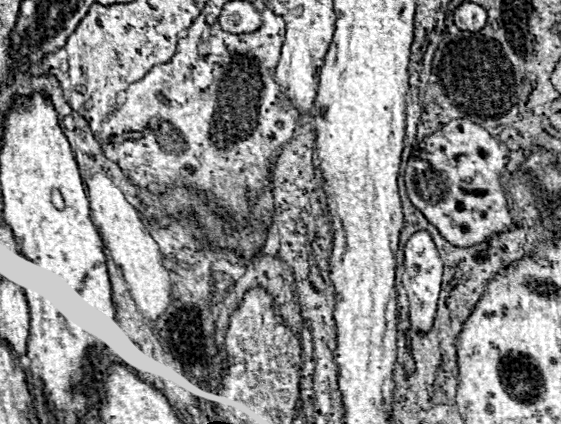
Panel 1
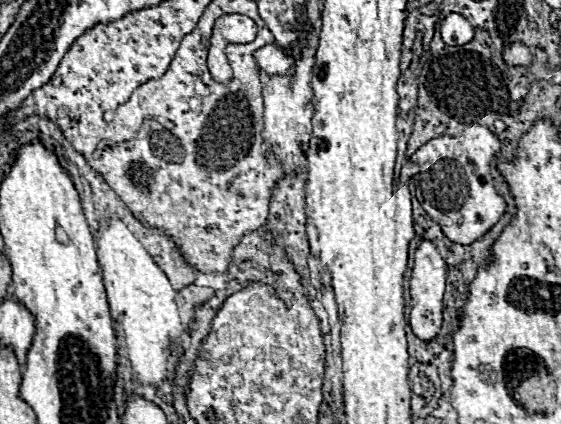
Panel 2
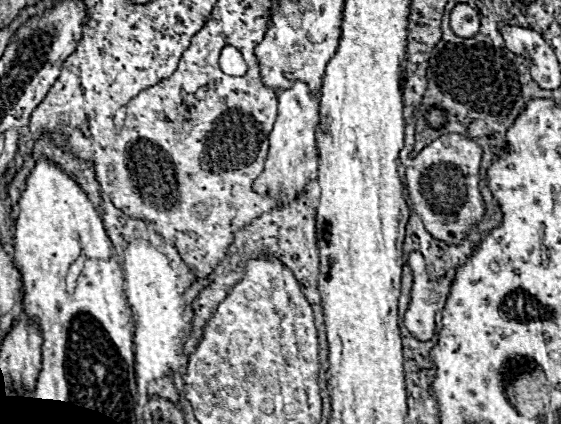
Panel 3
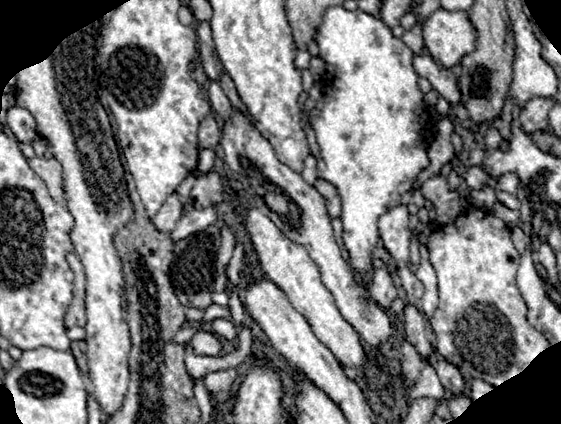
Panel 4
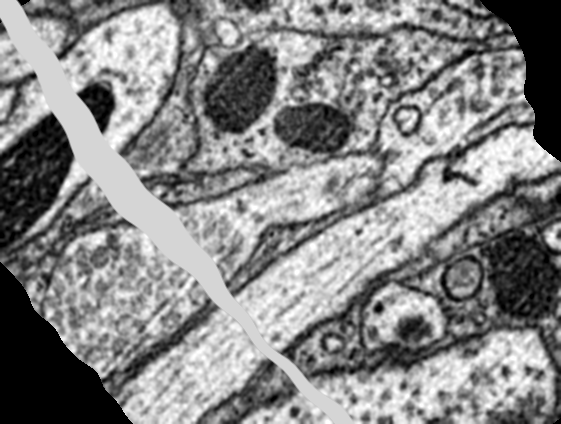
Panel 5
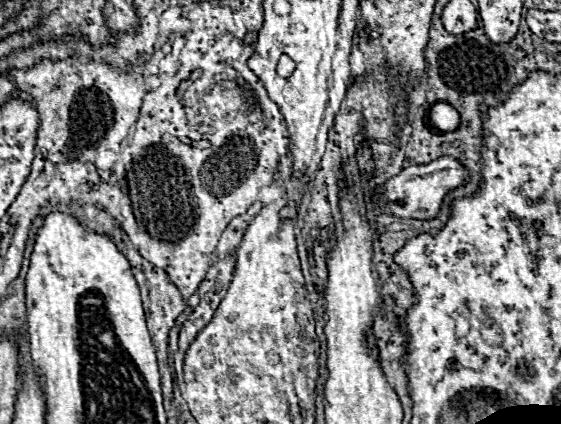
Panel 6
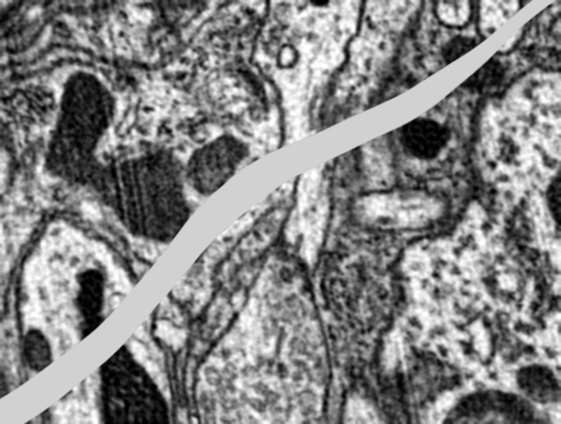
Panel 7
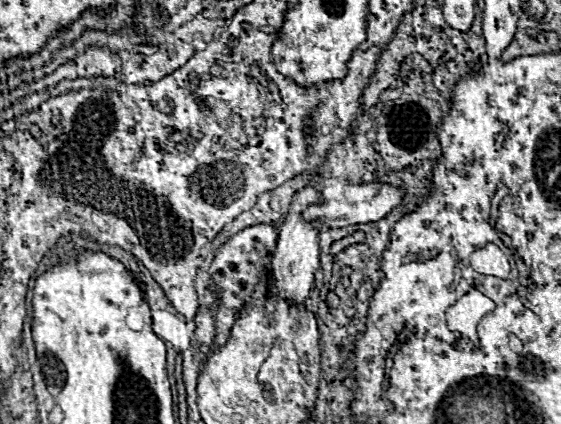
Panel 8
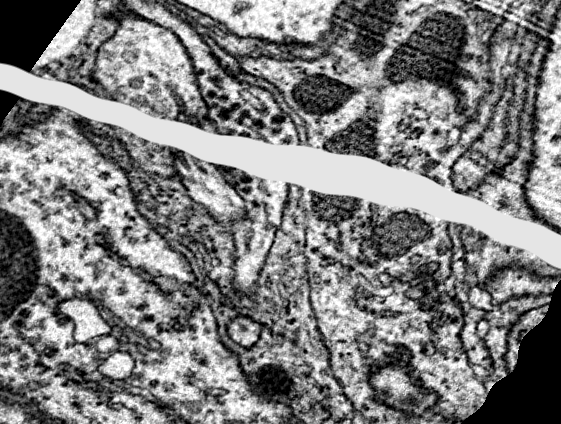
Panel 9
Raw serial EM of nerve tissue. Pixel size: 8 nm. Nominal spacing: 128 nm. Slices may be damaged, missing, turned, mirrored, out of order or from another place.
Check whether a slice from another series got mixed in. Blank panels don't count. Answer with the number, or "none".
4

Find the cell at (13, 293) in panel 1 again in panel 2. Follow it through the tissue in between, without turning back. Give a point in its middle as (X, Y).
(12, 326)

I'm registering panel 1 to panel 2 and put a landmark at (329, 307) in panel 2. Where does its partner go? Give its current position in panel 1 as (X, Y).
(325, 307)

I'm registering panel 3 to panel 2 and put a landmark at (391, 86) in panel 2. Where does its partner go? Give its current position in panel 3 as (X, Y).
(399, 79)

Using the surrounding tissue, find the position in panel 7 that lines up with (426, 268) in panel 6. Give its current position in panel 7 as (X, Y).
(436, 281)

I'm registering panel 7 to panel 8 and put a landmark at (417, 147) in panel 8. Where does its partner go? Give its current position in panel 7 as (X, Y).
(427, 160)

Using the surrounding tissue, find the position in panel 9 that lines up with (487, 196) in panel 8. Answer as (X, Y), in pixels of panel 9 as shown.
(170, 398)

